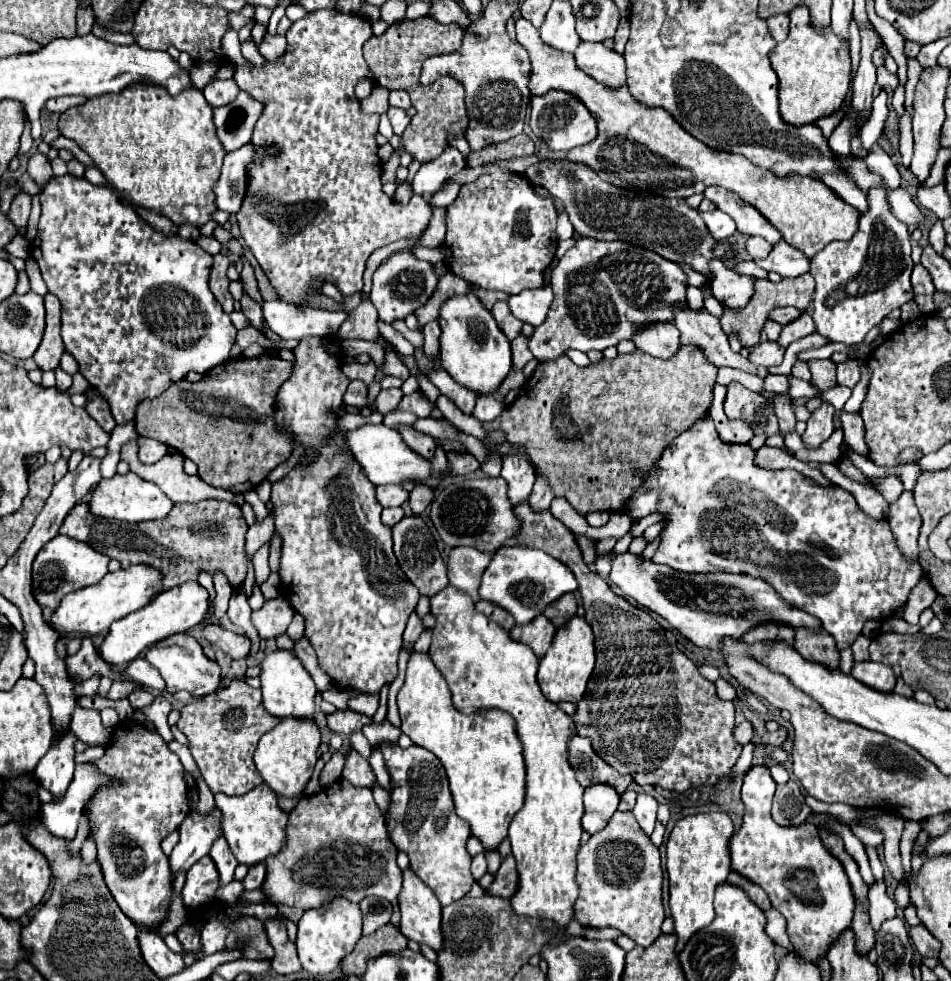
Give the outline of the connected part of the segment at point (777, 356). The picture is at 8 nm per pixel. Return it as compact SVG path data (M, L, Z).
M762 341L758 345L754 345L750 349L748 359L754 365L762 365L762 367L772 367L772 365L780 365L784 359L784 347L778 345L778 341Z

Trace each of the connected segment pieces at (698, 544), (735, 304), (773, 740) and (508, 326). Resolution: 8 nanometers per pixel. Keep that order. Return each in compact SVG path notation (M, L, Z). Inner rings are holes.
M704 415L702 419L698 419L686 433L678 435L660 455L658 465L654 465L654 469L648 473L648 477L644 479L644 483L632 493L632 497L626 501L624 505L624 513L632 519L640 519L646 517L650 513L662 513L664 515L664 529L660 531L660 547L656 549L652 561L654 563L662 563L662 565L670 565L676 571L684 571L684 573L714 573L714 571L728 571L728 573L746 573L752 577L762 577L766 583L774 585L776 591L790 601L794 607L818 617L822 621L822 627L836 639L836 647L838 649L846 649L854 643L854 639L862 633L862 627L866 621L874 619L874 621L884 621L888 617L892 617L908 599L910 591L916 587L916 583L920 579L926 577L922 565L918 559L908 559L900 553L900 549L896 547L896 539L890 531L890 525L886 519L872 519L868 517L856 503L856 499L836 487L824 487L820 483L816 483L814 479L794 471L794 469L782 469L782 471L768 471L756 465L756 451L744 443L744 445L736 445L736 443L724 443L718 437L718 431L714 427L714 421L710 415Z
M711 259L709 265L714 273L710 287L712 287L712 295L716 297L716 301L720 301L724 307L734 309L734 311L744 309L756 291L754 277L728 269L719 259Z
M780 727L774 732L767 732L763 737L763 744L771 746L781 746L787 740L788 732L784 727Z
M498 301L496 305L494 305L494 309L492 309L492 315L494 315L494 319L496 319L496 323L498 323L498 327L506 333L506 337L512 341L512 339L516 339L518 335L520 335L520 331L522 331L522 321L518 321L512 313L510 313L510 309L508 309L508 305L504 303L504 301Z

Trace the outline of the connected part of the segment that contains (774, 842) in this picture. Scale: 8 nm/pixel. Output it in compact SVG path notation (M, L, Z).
M754 765L742 785L742 801L746 805L744 823L730 837L730 869L760 885L786 921L794 951L806 961L818 961L828 955L838 937L850 929L854 913L854 893L842 865L818 841L818 831L812 823L800 827L780 827L770 817L772 795L776 783L768 767Z

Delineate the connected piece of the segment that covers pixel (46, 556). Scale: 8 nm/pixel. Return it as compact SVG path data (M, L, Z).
M56 535L52 541L48 541L38 557L34 559L34 597L40 607L56 609L58 603L62 601L64 595L82 589L86 585L98 583L106 573L108 573L108 557L94 551L90 545L68 539L66 535Z

